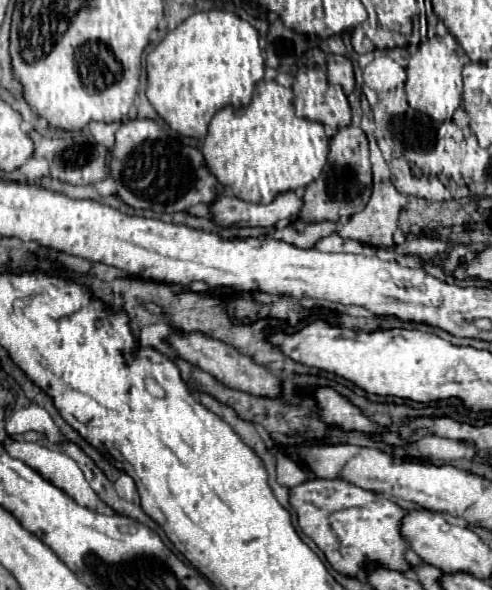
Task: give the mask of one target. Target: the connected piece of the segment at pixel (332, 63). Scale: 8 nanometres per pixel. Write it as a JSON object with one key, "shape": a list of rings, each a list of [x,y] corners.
{"shape":[[[329,55],[329,59],[327,59],[327,77],[333,85],[341,85],[345,95],[349,95],[355,89],[353,63],[343,55]]]}

